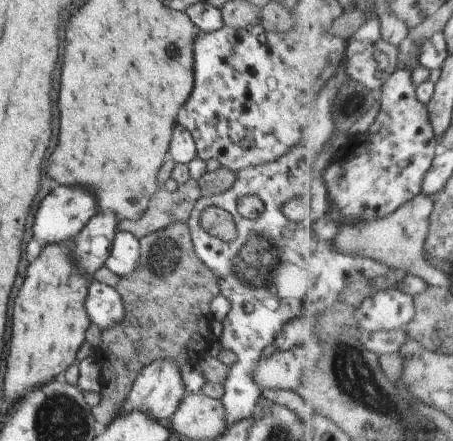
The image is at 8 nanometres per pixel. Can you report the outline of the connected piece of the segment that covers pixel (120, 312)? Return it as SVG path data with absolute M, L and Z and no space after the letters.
M92 280L85 298L85 312L92 324L101 330L109 330L122 324L125 308L122 297L116 288Z

